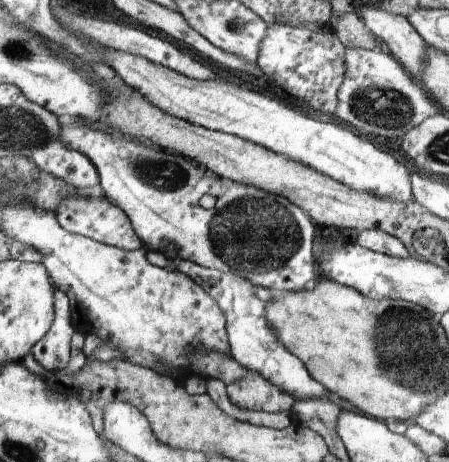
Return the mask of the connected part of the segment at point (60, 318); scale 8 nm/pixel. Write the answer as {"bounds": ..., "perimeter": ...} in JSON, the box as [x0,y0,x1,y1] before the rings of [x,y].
{"bounds":[31,289,74,372],"perimeter":[[[55,289],[55,322],[51,330],[31,349],[31,355],[49,372],[64,370],[70,362],[70,336],[74,326],[70,326],[70,304],[65,291]]]}

